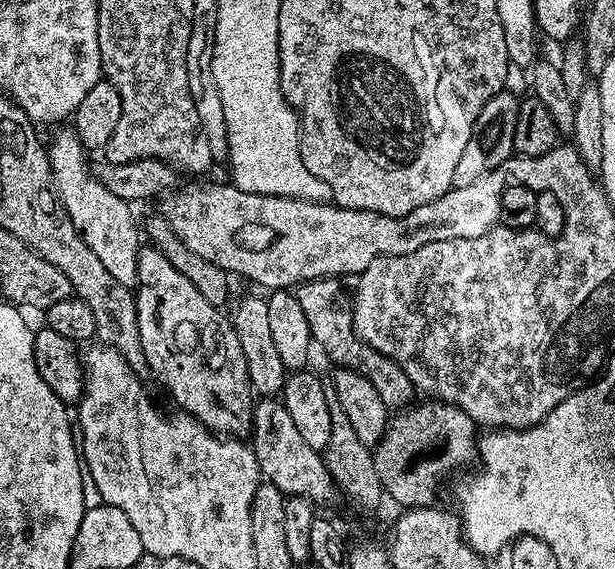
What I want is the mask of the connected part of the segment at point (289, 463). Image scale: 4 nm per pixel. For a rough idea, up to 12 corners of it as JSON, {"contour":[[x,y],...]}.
{"contour":[[278,398],[254,405],[259,473],[281,492],[336,496],[323,453]]}

